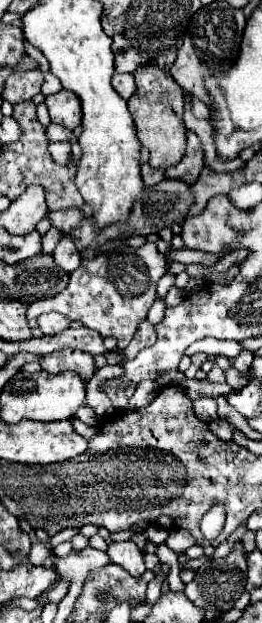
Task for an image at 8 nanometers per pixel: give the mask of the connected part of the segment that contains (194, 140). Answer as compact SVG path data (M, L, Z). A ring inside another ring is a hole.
M188 130L186 154L184 154L184 158L182 158L182 162L178 166L166 170L166 176L168 178L182 178L182 180L194 184L196 178L200 176L202 168L204 168L204 148L202 148L202 142L196 136L196 132Z

